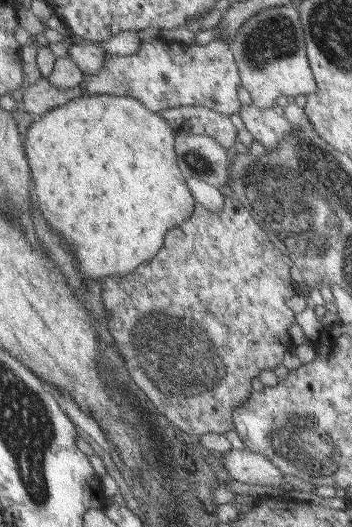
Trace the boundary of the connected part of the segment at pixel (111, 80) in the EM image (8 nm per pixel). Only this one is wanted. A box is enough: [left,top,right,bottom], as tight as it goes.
[81,39,239,114]

